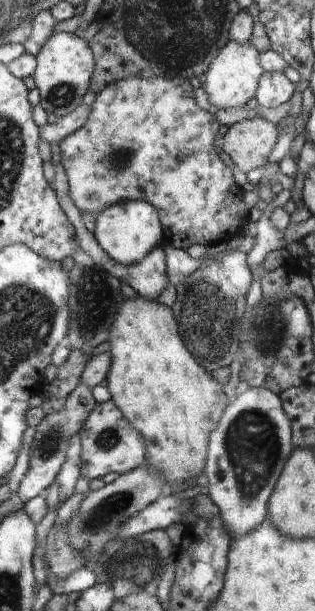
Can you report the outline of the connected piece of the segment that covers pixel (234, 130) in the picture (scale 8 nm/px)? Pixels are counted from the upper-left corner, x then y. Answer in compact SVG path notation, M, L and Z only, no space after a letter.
M267 118L241 120L229 127L227 134L220 139L220 150L231 166L237 166L247 175L267 162L275 138L277 130Z

